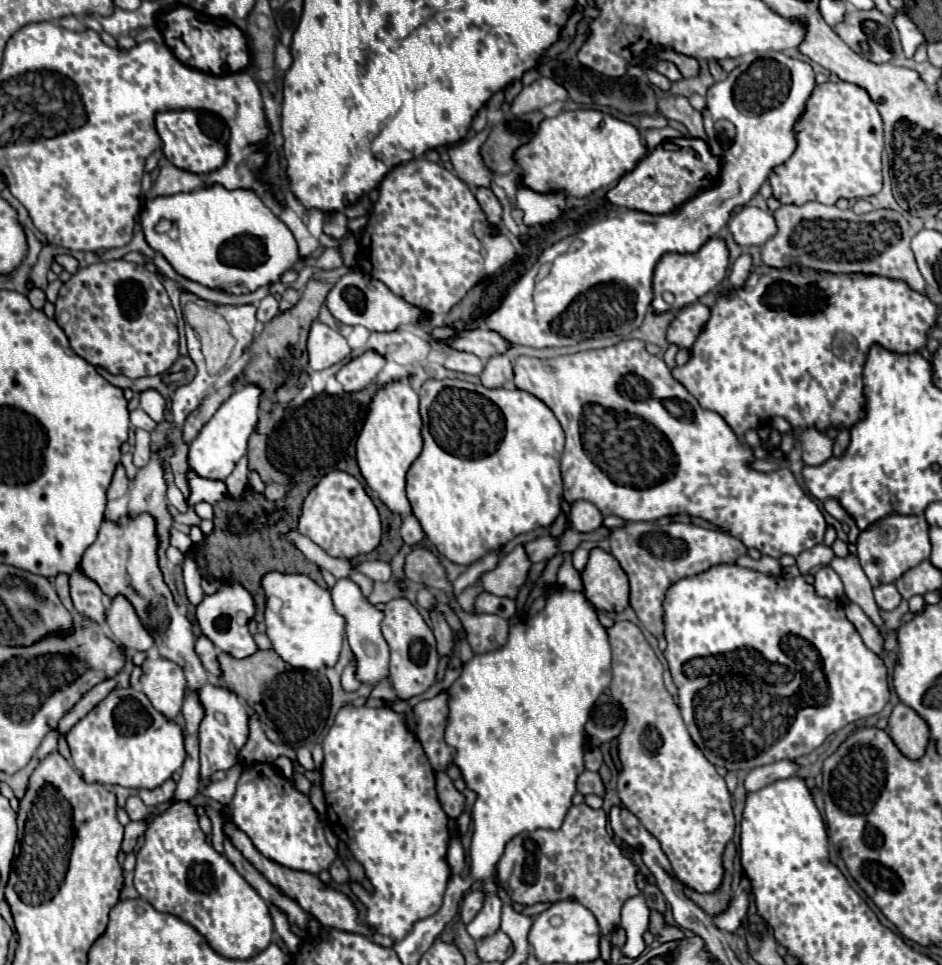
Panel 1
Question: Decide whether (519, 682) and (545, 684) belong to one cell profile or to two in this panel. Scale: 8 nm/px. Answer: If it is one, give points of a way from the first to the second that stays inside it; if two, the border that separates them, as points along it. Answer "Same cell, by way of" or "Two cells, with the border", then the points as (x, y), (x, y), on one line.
Same cell, by way of (532, 686)

